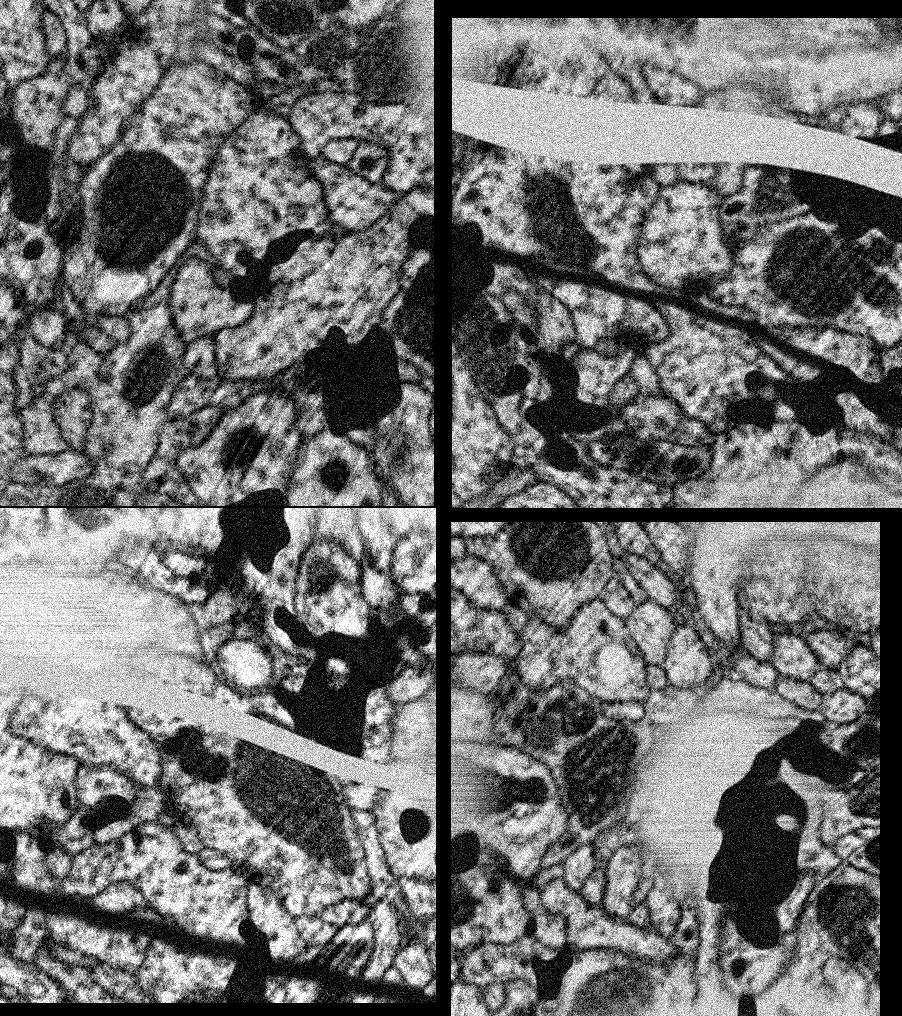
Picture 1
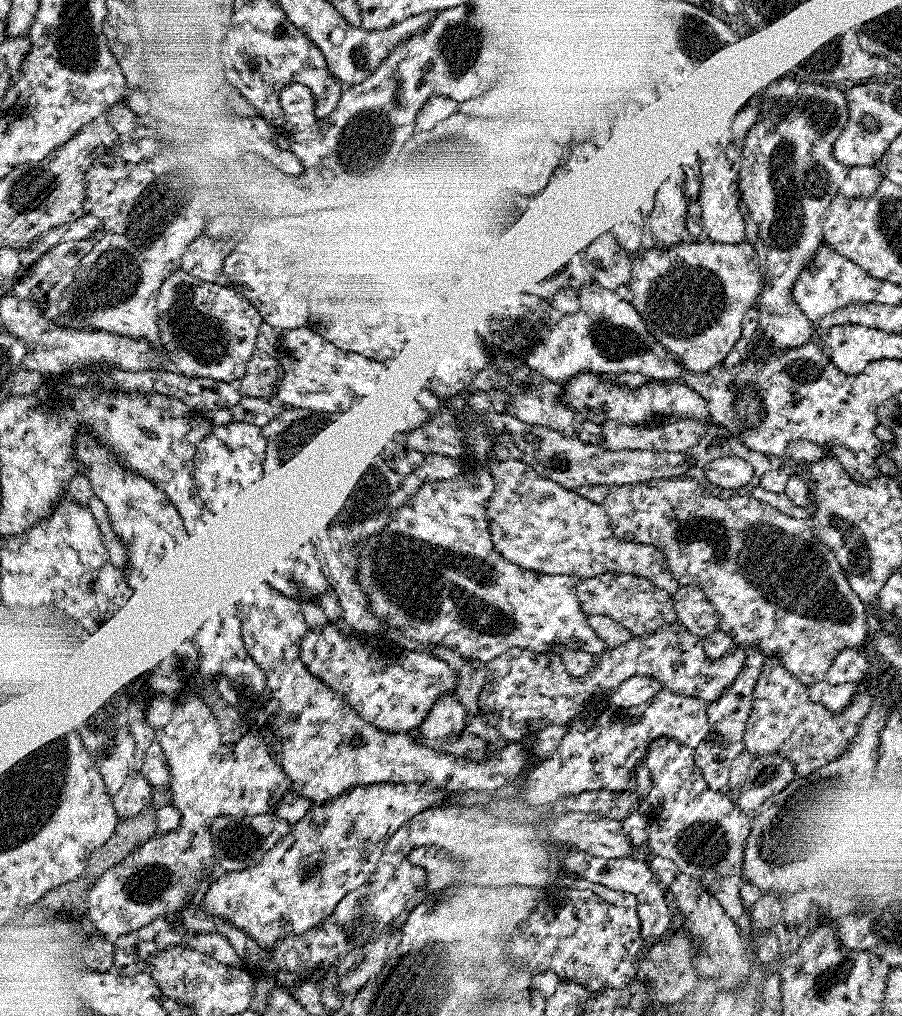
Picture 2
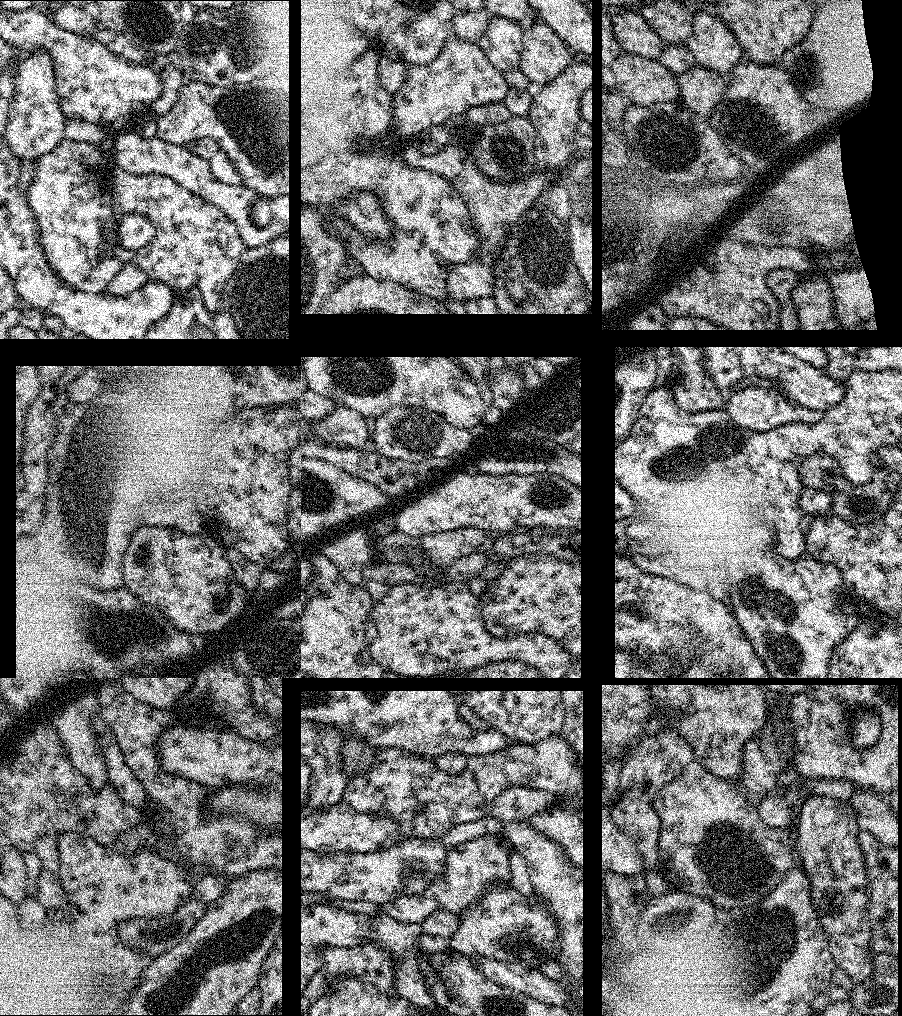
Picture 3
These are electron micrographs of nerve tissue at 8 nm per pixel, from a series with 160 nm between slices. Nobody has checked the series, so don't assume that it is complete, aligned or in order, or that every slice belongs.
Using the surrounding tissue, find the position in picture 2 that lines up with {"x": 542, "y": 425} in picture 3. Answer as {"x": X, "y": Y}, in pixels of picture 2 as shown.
{"x": 679, "y": 322}

